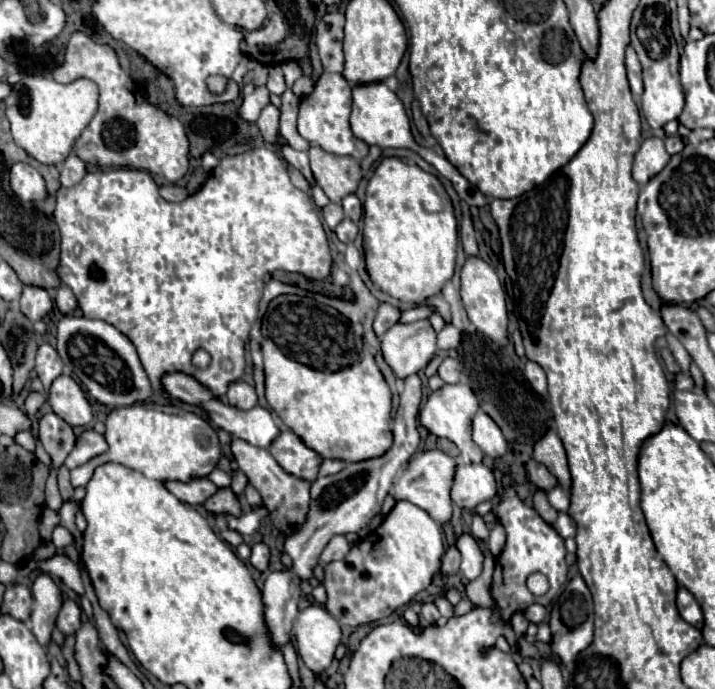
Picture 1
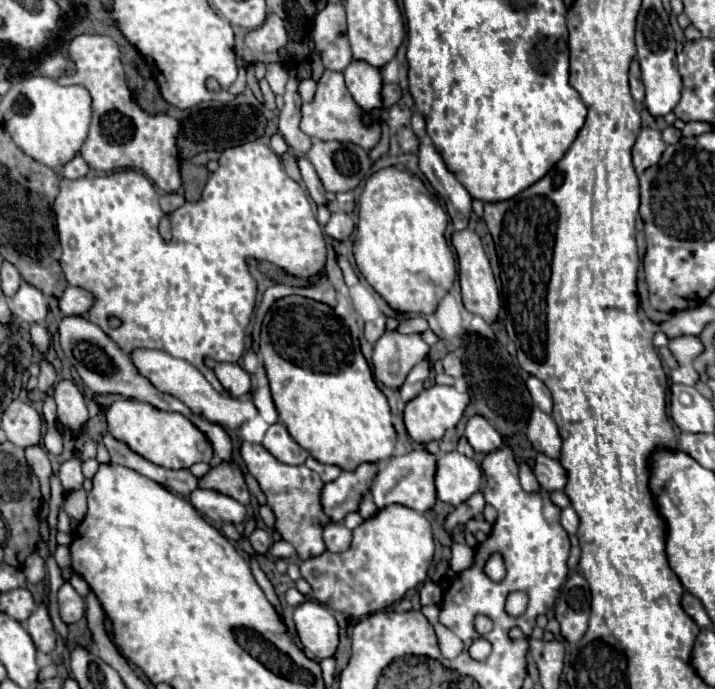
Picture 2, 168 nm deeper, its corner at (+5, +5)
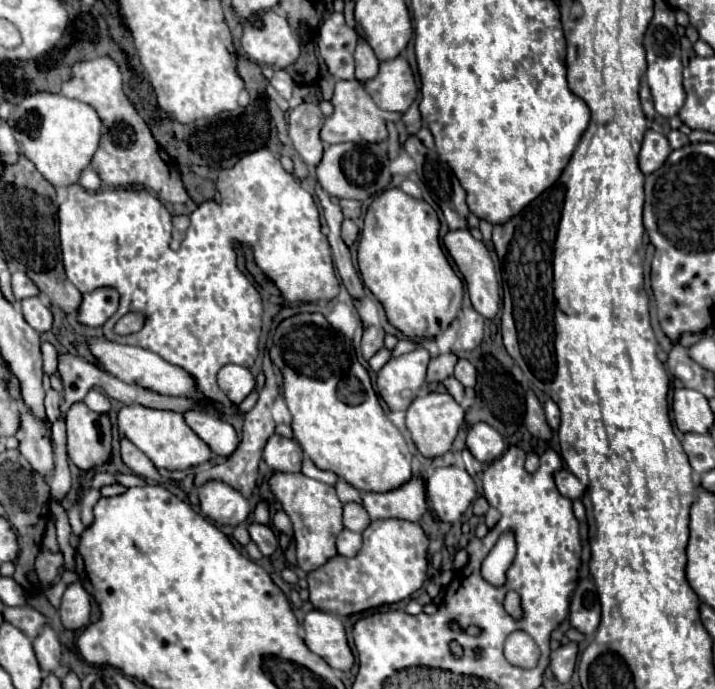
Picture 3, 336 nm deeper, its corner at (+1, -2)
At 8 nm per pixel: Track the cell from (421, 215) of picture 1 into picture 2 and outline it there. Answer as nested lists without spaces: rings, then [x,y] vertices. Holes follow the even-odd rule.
[[[396,166],[378,170],[366,180],[366,186],[360,194],[358,218],[360,222],[356,226],[353,253],[360,274],[392,310],[400,314],[434,314],[440,300],[448,294],[456,280],[456,260],[444,238],[448,216],[426,190],[424,182],[406,170],[398,170]]]

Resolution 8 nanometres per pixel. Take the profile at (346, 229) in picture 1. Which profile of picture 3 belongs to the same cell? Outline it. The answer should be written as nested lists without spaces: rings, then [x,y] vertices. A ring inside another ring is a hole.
[[[344,219],[344,223],[342,223],[342,239],[344,239],[344,243],[350,247],[356,241],[356,237],[358,237],[358,225],[352,219]]]

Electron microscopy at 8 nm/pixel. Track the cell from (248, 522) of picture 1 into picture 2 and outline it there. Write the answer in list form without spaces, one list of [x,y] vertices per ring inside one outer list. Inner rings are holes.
[[[196,488],[190,494],[190,502],[198,512],[202,512],[204,516],[208,516],[210,520],[216,520],[216,522],[240,524],[246,518],[246,508],[238,500],[234,500],[222,492],[216,492],[216,490]]]

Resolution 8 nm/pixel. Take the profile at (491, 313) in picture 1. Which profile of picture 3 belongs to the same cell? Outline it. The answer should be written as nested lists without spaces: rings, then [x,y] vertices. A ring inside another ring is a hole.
[[[450,231],[444,237],[444,245],[450,251],[452,259],[456,261],[466,287],[468,287],[468,295],[472,301],[472,307],[486,319],[494,319],[494,315],[499,312],[501,304],[501,286],[496,279],[496,271],[494,271],[494,263],[492,257],[486,249],[486,245],[482,241],[476,241],[470,231]]]

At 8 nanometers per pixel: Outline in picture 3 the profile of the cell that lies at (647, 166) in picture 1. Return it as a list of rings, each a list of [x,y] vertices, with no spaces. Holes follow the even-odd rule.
[[[648,129],[646,135],[644,135],[644,141],[642,141],[640,157],[638,157],[640,171],[644,175],[650,175],[652,171],[656,171],[664,165],[664,161],[670,153],[672,153],[672,149],[668,145],[668,139],[662,133],[656,133],[656,131]]]

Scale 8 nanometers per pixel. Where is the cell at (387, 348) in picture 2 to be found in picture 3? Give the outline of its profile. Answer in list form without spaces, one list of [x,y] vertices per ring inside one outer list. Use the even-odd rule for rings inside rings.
[[[414,349],[400,357],[392,357],[378,371],[378,393],[392,411],[406,411],[418,389],[424,385],[430,353]]]

